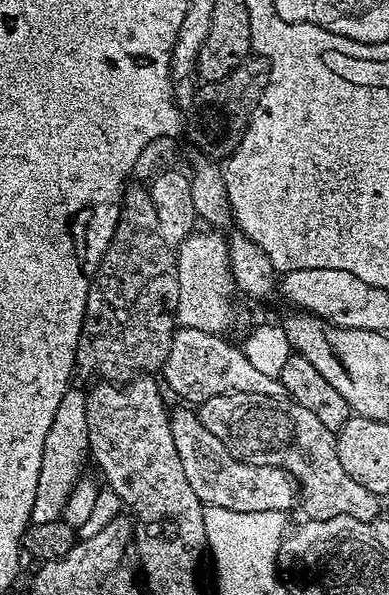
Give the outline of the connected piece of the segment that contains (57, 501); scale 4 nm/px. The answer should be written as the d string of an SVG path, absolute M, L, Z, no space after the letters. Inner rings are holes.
M71 387L59 403L59 411L55 411L55 419L51 419L51 431L47 431L47 439L43 442L43 461L39 463L39 487L35 487L35 507L31 511L32 524L51 523L58 520L64 511L64 505L82 476L87 454L89 453L89 432L87 431L86 394L80 393L77 387Z

